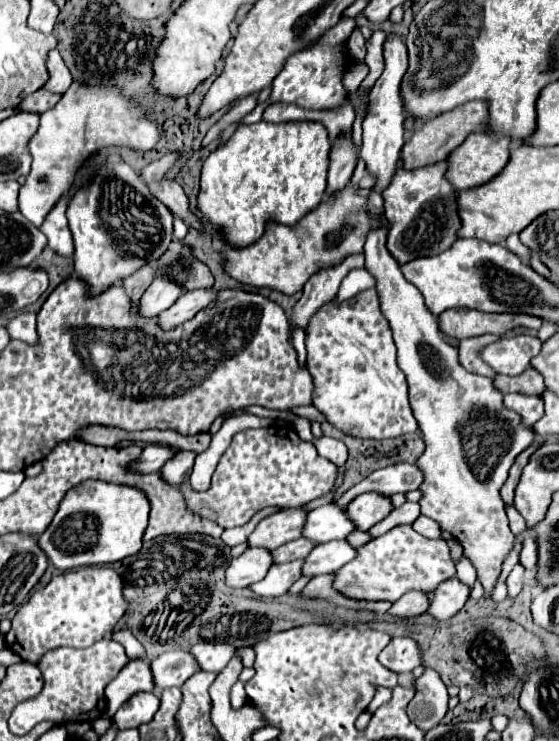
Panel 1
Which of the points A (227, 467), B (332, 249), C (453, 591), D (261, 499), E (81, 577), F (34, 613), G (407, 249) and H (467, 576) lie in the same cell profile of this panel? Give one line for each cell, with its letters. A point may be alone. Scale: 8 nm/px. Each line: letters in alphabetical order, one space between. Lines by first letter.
A D
B
C
E F
G
H

